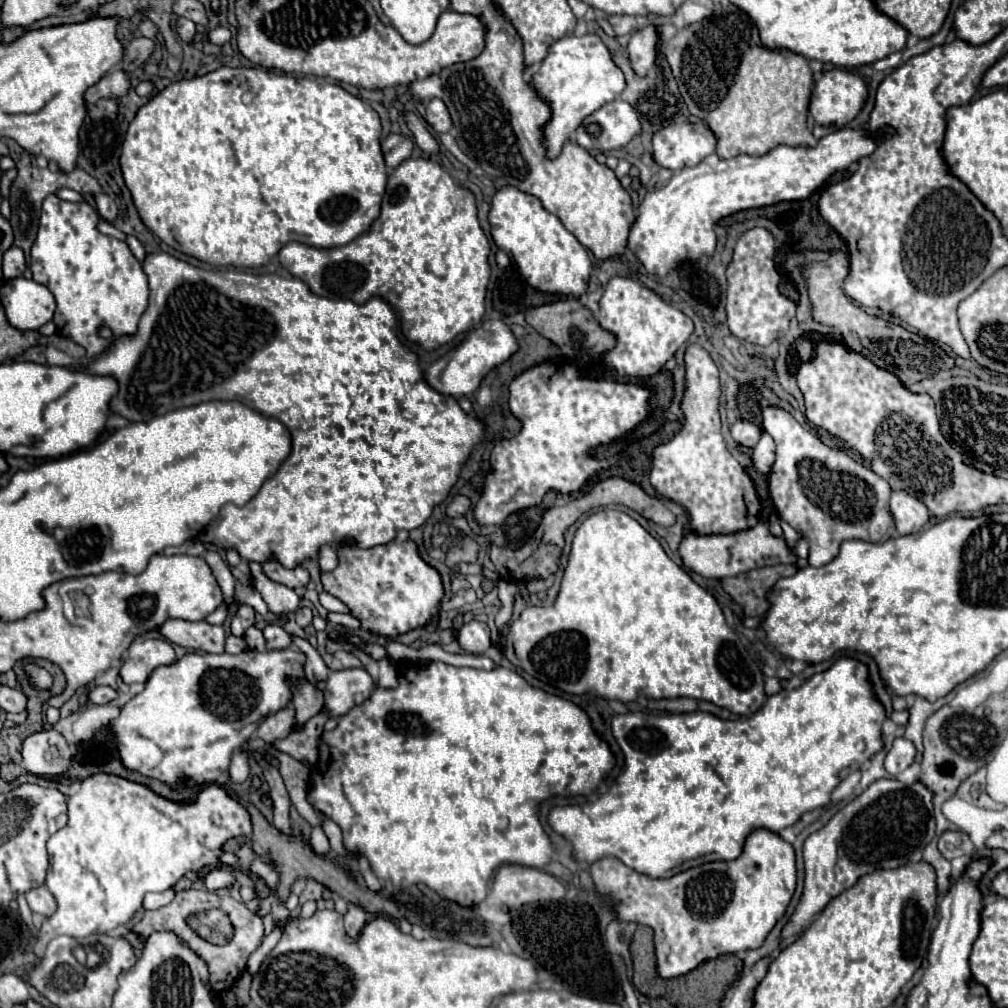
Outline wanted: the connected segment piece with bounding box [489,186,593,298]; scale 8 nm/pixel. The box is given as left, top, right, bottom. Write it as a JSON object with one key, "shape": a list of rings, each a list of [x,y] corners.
{"shape":[[[513,186],[501,188],[491,202],[489,224],[493,242],[511,256],[529,286],[539,292],[565,294],[573,298],[587,292],[593,266],[585,246],[561,224],[555,214],[547,212],[535,196],[529,196]]]}

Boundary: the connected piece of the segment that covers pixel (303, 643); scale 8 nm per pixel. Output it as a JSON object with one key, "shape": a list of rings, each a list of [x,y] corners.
{"shape":[[[295,636],[293,642],[295,642],[295,646],[307,656],[307,660],[305,660],[305,678],[307,678],[311,684],[315,684],[315,686],[325,686],[329,670],[327,670],[325,662],[321,660],[319,652],[317,652],[307,640],[303,640],[303,638],[297,638],[297,636]]]}

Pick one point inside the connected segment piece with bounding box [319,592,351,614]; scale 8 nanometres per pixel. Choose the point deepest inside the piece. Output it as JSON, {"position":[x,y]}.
{"position":[330,602]}

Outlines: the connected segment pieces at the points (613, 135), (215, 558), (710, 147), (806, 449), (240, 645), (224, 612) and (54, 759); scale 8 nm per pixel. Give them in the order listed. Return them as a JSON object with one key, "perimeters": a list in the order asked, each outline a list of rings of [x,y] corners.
{"perimeters":[[[[613,100],[589,114],[577,128],[575,138],[585,150],[617,150],[639,132],[641,124],[631,104]]],[[[207,552],[205,560],[207,560],[209,568],[213,570],[213,576],[215,576],[217,584],[221,586],[227,602],[231,604],[231,596],[233,596],[233,588],[235,588],[235,578],[233,578],[229,566],[227,566],[227,564],[219,558],[219,554],[215,554],[215,552]]],[[[705,122],[671,124],[653,134],[653,160],[669,170],[695,166],[715,152],[715,136]]],[[[779,408],[763,410],[763,426],[765,432],[777,444],[777,460],[769,472],[769,492],[777,508],[777,516],[791,524],[799,536],[809,542],[809,564],[825,566],[829,564],[839,550],[843,540],[865,540],[865,542],[885,542],[893,536],[893,520],[889,514],[889,484],[877,476],[873,470],[865,468],[861,462],[847,456],[843,450],[835,450],[825,446],[815,434],[805,430],[791,414]]],[[[229,636],[227,642],[225,642],[225,650],[227,650],[229,654],[241,654],[245,648],[247,648],[245,640],[243,640],[243,638],[237,638],[237,636]]],[[[223,600],[221,606],[217,610],[213,610],[213,614],[207,616],[209,624],[223,624],[223,620],[229,616],[229,604]]],[[[41,730],[23,742],[23,764],[35,776],[59,776],[71,766],[73,752],[55,730]]]]}

